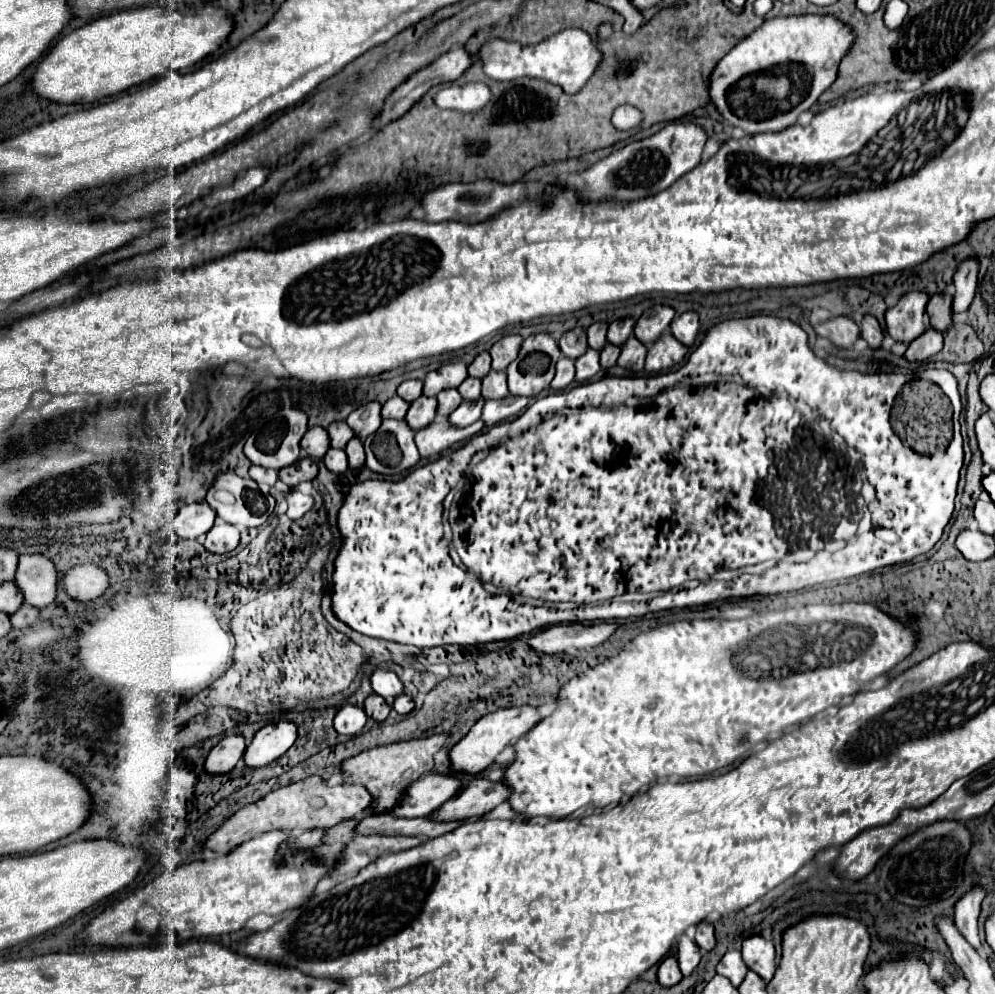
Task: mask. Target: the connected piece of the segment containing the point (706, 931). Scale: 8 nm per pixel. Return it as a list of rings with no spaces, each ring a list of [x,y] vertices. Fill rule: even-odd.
[[[699,923],[697,925],[695,943],[703,951],[711,951],[715,947],[715,935],[713,935],[713,925],[711,923]]]

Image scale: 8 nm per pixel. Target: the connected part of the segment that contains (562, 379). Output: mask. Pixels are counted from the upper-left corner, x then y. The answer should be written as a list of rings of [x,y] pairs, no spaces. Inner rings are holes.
[[[561,357],[557,361],[557,367],[555,369],[557,371],[555,371],[555,377],[551,381],[551,387],[555,391],[561,391],[561,389],[565,389],[575,379],[575,361],[569,359],[569,357]]]

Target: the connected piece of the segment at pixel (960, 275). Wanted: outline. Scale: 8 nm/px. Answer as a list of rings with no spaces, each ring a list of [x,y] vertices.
[[[967,259],[959,265],[959,269],[953,277],[953,285],[955,285],[953,315],[965,313],[969,309],[969,305],[973,303],[973,297],[977,291],[977,269],[979,269],[979,265],[975,259]]]

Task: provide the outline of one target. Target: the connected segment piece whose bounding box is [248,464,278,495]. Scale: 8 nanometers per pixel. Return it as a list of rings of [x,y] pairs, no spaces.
[[[252,464],[249,468],[249,476],[259,485],[259,491],[264,495],[269,494],[270,489],[278,479],[278,471]]]

